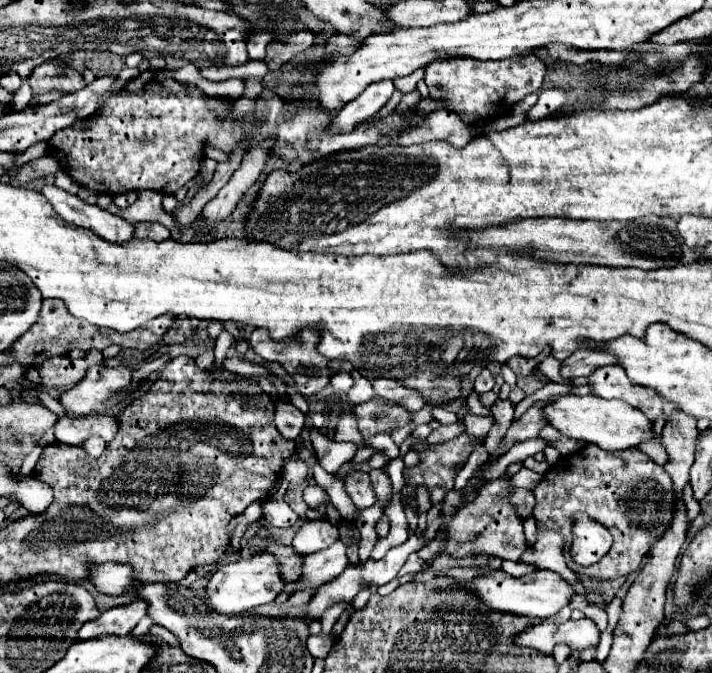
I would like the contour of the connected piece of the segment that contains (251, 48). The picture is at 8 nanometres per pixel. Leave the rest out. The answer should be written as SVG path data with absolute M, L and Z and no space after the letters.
M257 31L257 33L253 33L253 37L249 37L249 41L247 41L247 55L249 55L249 59L251 61L253 59L263 61L265 59L265 47L271 41L273 41L273 33L271 31Z

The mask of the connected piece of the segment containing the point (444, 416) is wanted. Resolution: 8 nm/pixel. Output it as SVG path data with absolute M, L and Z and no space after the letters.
M435 407L432 410L433 419L438 421L440 424L451 424L458 420L457 414L446 411L442 408Z

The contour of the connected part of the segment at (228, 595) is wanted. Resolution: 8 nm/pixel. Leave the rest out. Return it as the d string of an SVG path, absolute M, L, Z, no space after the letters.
M265 549L253 557L239 559L235 563L227 563L219 571L215 571L211 575L211 581L209 581L203 597L219 613L237 615L237 613L243 613L247 609L253 609L253 607L259 607L265 603L273 603L277 599L277 595L281 593L281 589L283 589L283 577L281 577L277 559L273 557L273 553L269 553Z

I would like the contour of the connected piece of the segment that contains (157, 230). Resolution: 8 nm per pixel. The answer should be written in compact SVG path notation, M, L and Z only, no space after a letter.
M137 223L135 225L135 237L137 239L151 239L151 241L165 241L169 239L169 229L165 229L161 223Z

